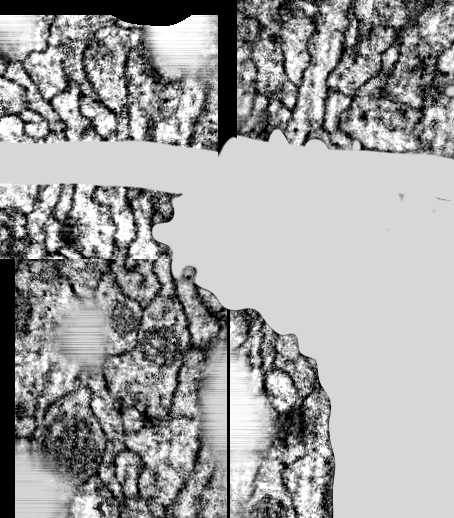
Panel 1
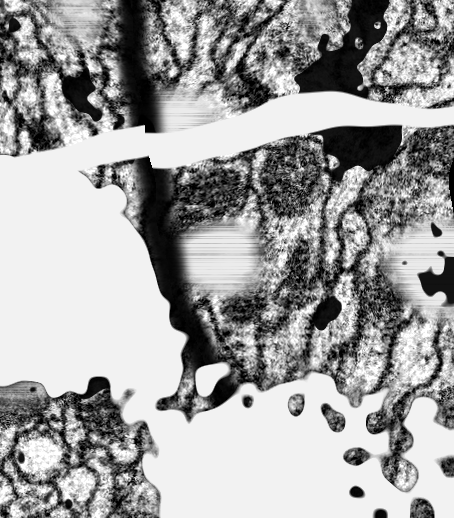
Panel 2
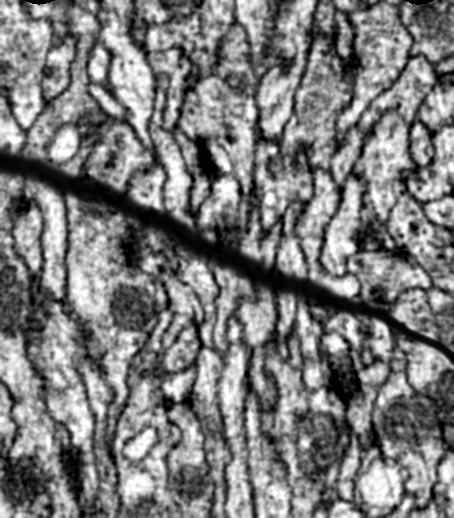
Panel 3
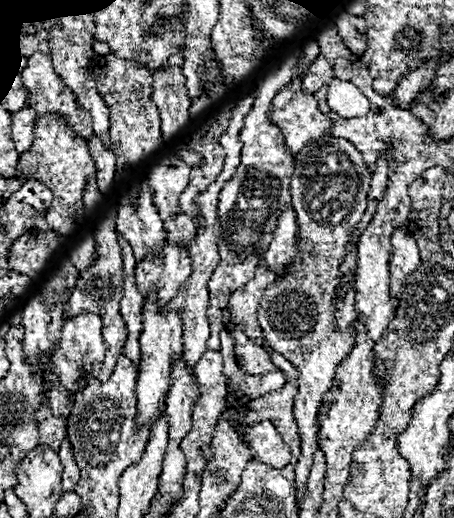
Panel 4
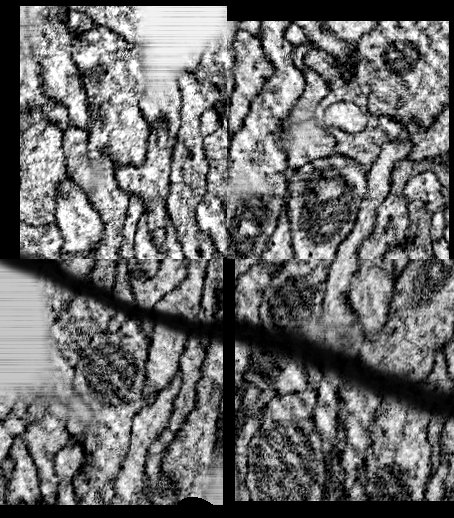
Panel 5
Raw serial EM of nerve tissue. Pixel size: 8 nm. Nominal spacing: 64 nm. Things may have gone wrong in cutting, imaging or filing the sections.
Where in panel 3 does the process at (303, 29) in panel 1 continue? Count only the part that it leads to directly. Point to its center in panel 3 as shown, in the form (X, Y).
(173, 64)

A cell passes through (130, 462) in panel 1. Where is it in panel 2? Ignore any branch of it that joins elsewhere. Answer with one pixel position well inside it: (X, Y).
(75, 434)

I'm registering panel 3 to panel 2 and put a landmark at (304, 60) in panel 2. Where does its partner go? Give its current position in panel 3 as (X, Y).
(66, 146)

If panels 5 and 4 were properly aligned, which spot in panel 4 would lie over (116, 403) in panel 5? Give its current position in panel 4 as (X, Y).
(105, 463)

